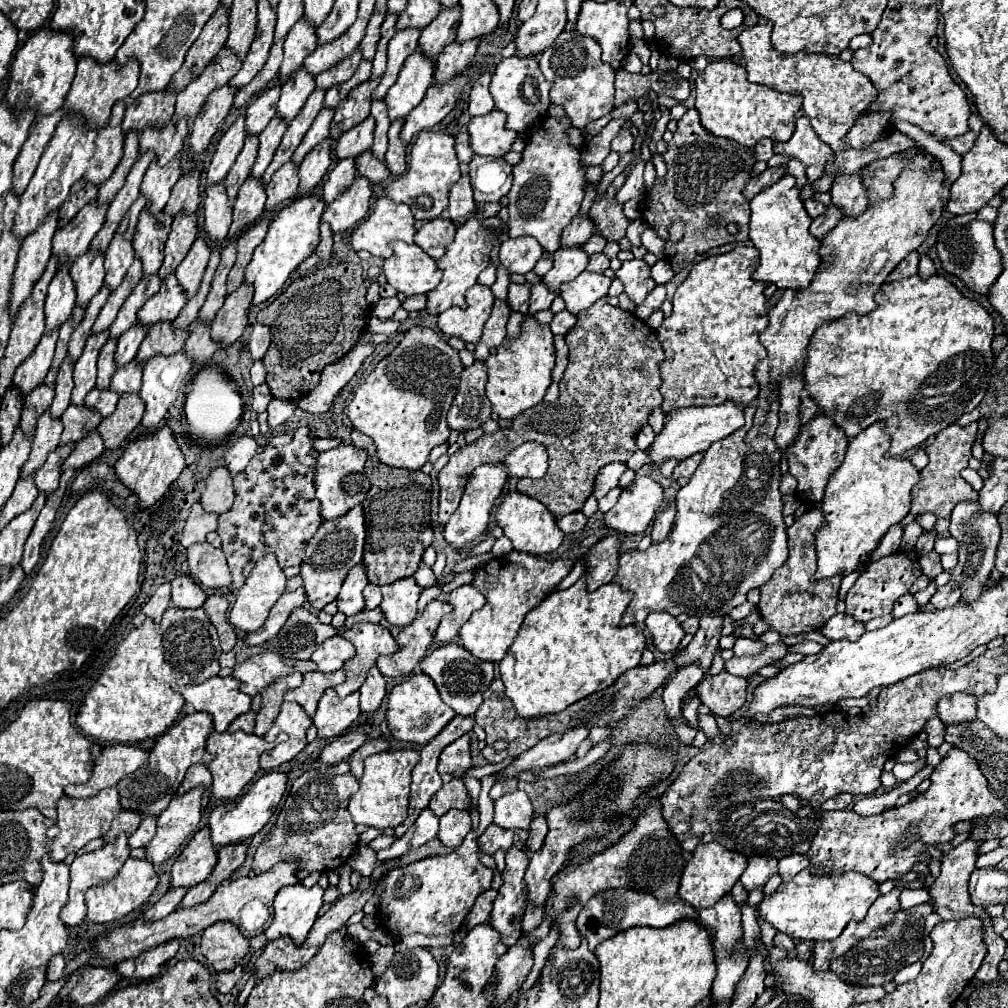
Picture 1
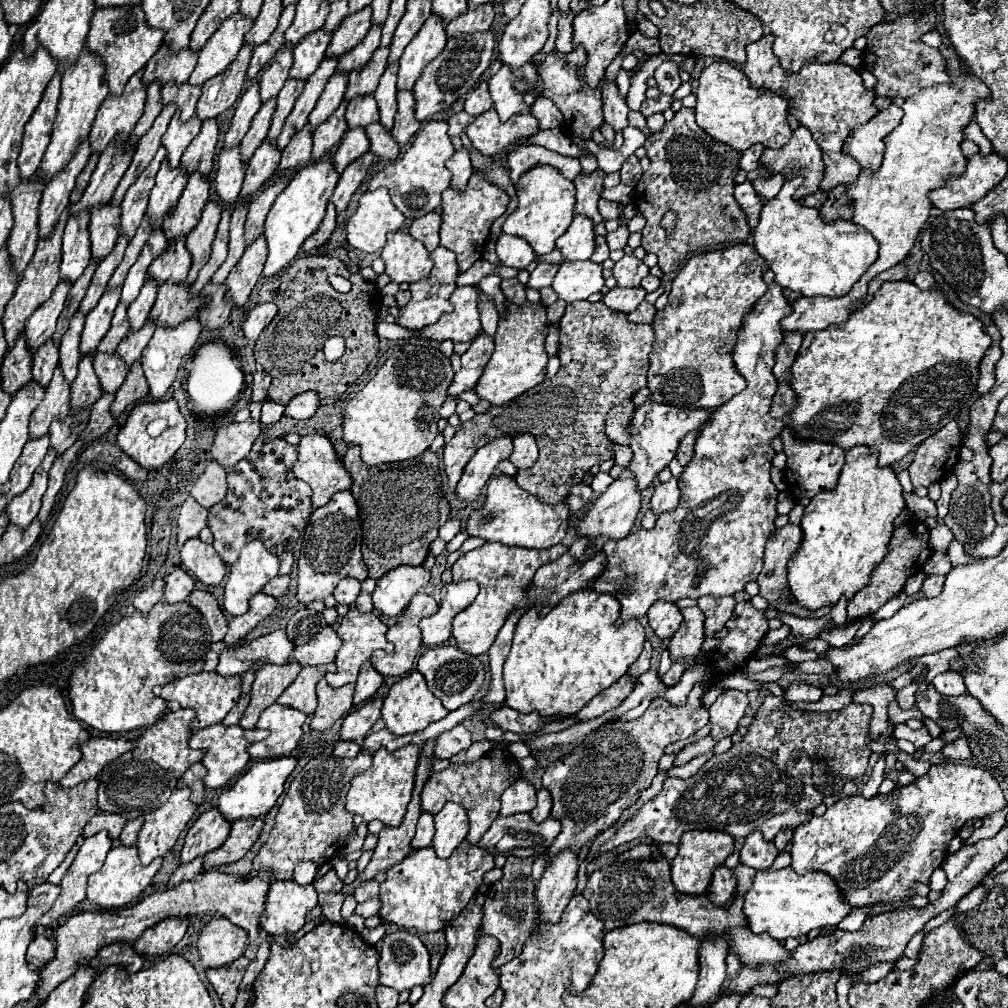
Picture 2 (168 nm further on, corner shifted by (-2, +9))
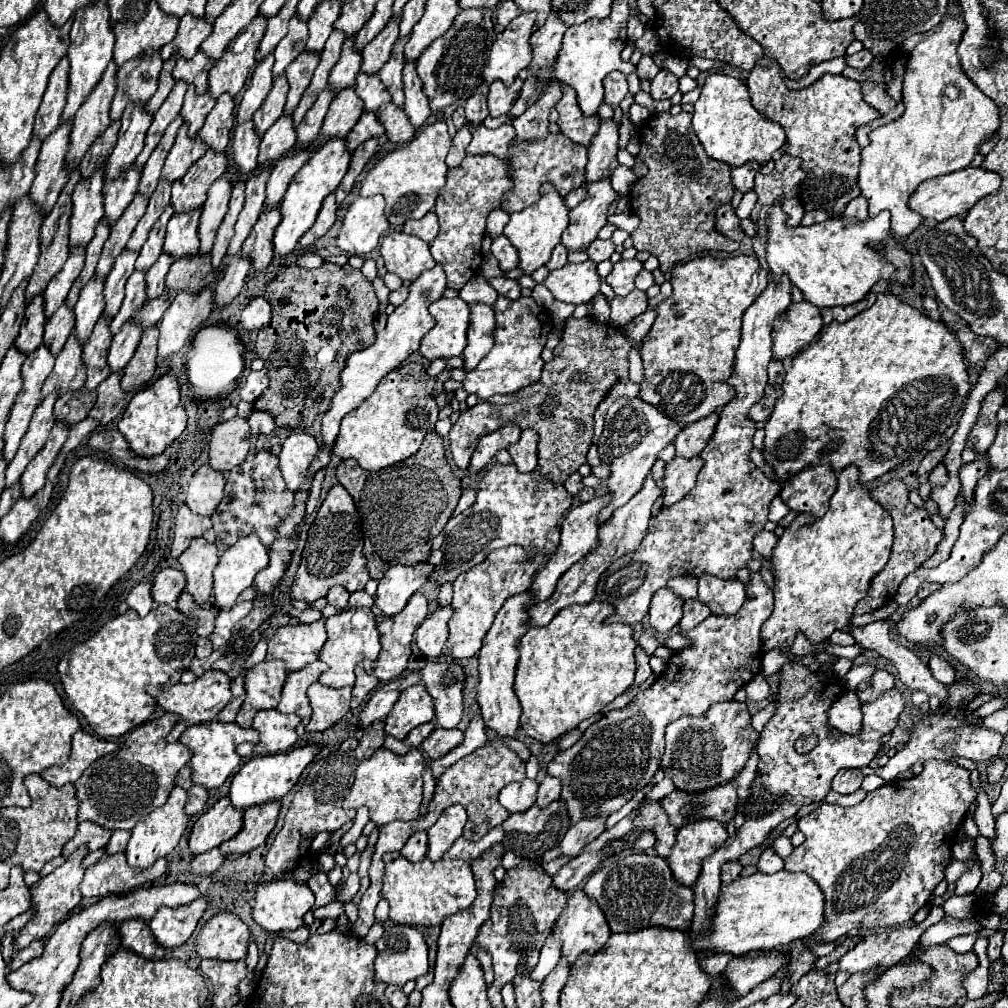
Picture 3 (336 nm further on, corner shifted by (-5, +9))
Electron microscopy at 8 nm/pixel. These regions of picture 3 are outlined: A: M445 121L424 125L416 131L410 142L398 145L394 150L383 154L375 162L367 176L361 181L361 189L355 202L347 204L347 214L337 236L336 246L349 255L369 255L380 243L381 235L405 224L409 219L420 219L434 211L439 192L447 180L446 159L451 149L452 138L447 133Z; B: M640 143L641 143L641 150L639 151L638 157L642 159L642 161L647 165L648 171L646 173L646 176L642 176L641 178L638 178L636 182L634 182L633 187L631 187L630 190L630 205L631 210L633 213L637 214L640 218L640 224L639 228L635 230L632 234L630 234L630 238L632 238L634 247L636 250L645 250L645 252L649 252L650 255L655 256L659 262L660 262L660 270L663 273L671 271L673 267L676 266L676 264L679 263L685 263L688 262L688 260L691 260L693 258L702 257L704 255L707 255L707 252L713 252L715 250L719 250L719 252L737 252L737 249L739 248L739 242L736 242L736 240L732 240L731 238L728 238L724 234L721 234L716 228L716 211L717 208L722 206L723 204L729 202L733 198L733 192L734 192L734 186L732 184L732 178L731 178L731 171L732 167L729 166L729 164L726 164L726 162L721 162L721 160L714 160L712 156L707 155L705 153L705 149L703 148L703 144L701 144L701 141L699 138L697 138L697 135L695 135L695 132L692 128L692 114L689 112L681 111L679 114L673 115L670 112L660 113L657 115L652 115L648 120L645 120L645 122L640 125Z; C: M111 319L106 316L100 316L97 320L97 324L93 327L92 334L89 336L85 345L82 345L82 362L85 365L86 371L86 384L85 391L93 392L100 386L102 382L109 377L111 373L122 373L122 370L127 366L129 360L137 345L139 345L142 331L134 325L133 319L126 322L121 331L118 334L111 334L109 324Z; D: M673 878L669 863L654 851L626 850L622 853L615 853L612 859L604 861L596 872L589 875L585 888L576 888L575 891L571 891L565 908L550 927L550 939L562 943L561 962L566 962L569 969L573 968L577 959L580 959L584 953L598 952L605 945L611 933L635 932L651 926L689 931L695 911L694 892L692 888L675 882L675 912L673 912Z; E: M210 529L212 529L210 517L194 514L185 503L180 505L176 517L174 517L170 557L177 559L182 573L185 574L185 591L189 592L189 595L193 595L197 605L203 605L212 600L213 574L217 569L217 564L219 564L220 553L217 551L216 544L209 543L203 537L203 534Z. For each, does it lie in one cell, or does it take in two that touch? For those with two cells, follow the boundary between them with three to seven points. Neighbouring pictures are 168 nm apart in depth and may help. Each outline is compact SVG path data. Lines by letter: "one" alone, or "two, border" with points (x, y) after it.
A: two, border (358, 194), (364, 196), (381, 194), (385, 200), (385, 215), (392, 228)
B: one
C: two, border (113, 335), (106, 355), (107, 365), (112, 372)
D: two, border (582, 889), (597, 904), (612, 932)
E: two, border (202, 537), (195, 537), (178, 558)

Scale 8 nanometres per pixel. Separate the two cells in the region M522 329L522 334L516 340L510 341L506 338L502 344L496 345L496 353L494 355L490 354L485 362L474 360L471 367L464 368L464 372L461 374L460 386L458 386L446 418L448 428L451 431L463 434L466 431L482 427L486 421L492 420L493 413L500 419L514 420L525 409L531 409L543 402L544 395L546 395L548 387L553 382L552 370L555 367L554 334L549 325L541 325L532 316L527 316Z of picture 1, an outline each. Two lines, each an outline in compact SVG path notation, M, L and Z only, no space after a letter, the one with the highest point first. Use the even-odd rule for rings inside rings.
M527 316L523 332L516 340L507 338L496 345L496 353L485 360L487 368L486 397L492 404L493 413L500 419L514 420L525 409L543 402L544 395L552 384L555 367L554 334L549 325L541 325L535 317Z
M474 360L471 367L464 368L460 386L446 418L451 431L463 434L492 420L492 404L489 404L486 397L487 381L485 362Z

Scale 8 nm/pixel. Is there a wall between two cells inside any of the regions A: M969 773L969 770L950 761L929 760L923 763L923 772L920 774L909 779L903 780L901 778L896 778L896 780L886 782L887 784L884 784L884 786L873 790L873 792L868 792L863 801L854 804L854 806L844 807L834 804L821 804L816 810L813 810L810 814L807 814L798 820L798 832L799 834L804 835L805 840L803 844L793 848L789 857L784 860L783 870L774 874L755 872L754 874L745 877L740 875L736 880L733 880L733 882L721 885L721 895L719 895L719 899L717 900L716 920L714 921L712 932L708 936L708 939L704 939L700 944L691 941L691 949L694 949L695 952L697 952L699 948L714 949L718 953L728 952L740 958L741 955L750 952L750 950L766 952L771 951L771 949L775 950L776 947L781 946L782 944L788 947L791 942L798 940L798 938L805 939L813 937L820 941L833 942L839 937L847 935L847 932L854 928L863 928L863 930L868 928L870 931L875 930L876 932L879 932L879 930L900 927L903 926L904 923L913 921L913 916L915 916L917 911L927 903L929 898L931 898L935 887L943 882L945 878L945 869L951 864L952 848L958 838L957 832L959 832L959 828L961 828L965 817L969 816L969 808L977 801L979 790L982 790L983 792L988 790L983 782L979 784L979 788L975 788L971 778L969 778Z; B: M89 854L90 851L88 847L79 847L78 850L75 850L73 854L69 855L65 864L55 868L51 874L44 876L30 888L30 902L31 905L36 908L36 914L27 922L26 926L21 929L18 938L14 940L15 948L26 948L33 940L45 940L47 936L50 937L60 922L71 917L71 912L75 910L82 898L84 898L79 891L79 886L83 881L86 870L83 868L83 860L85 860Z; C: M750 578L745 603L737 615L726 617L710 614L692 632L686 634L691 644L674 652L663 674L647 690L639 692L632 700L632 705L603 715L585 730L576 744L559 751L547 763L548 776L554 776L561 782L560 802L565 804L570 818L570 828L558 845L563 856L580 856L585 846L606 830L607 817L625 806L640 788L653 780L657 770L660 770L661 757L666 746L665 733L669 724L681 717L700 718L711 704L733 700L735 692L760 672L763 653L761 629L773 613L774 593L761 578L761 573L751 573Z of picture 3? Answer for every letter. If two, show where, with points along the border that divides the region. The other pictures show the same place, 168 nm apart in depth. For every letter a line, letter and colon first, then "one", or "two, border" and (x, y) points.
A: two, border (784, 869), (807, 873), (816, 881), (824, 895), (825, 922), (811, 936)
B: one
C: two, border (606, 818), (604, 816), (593, 816), (591, 818), (583, 818), (570, 825)

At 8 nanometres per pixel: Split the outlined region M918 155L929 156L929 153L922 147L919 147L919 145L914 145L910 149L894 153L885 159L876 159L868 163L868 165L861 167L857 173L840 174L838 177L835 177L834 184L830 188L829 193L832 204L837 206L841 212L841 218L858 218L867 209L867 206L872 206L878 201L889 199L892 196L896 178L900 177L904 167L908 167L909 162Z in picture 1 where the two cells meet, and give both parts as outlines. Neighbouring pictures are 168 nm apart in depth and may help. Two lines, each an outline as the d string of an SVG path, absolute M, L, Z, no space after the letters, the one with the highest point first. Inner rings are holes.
M914 145L910 149L894 153L885 159L876 159L861 167L859 173L867 190L867 206L889 199L892 196L896 178L900 177L904 167L908 167L909 162L918 155L929 156L929 153L919 145Z
M859 172L854 174L840 174L838 177L835 177L834 184L830 188L829 193L832 204L837 206L841 212L841 218L858 218L867 209L867 190L865 190L863 178Z

